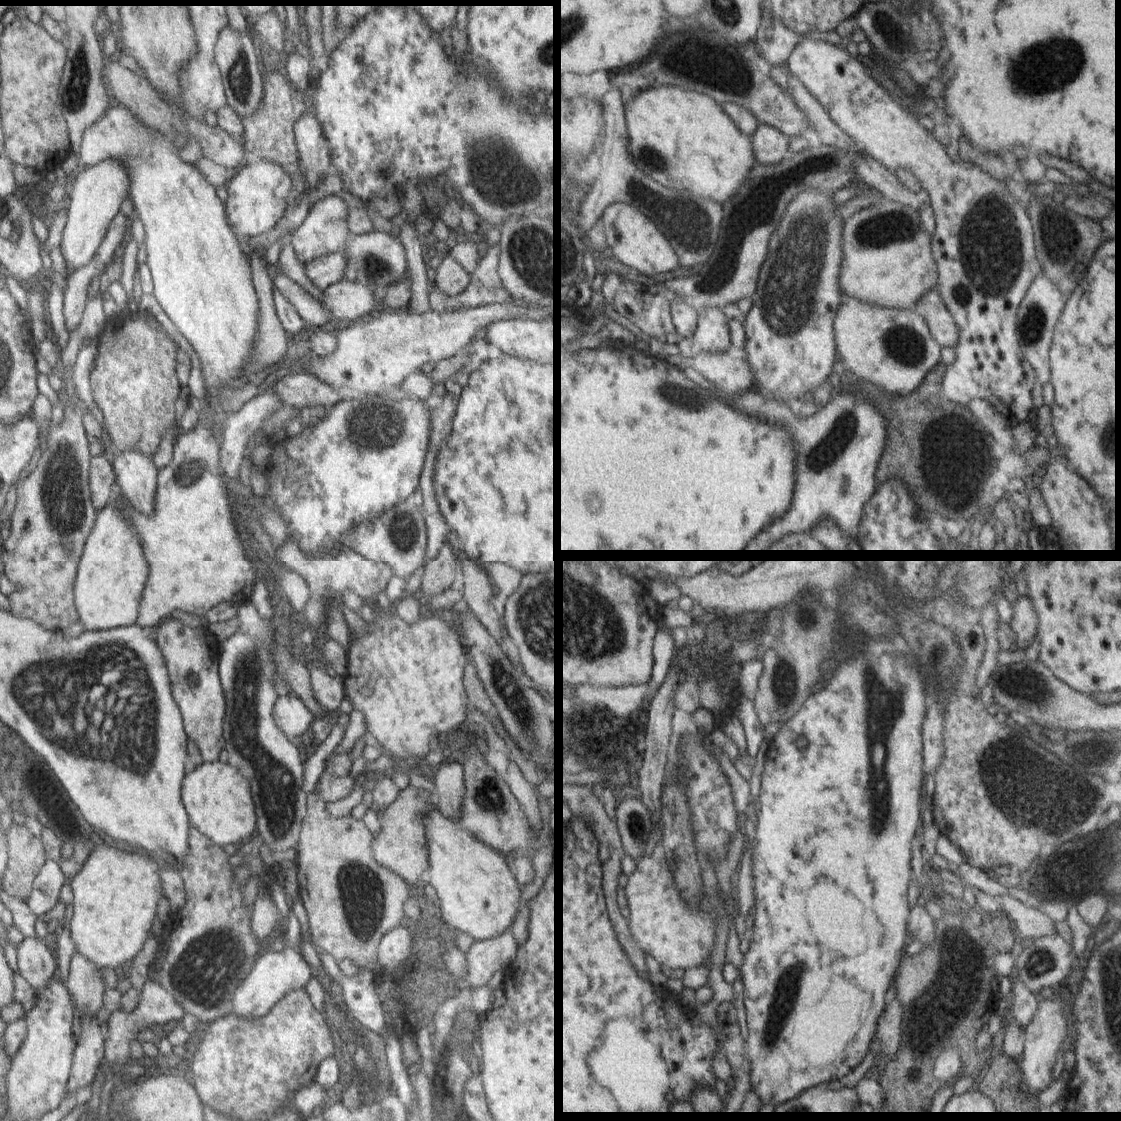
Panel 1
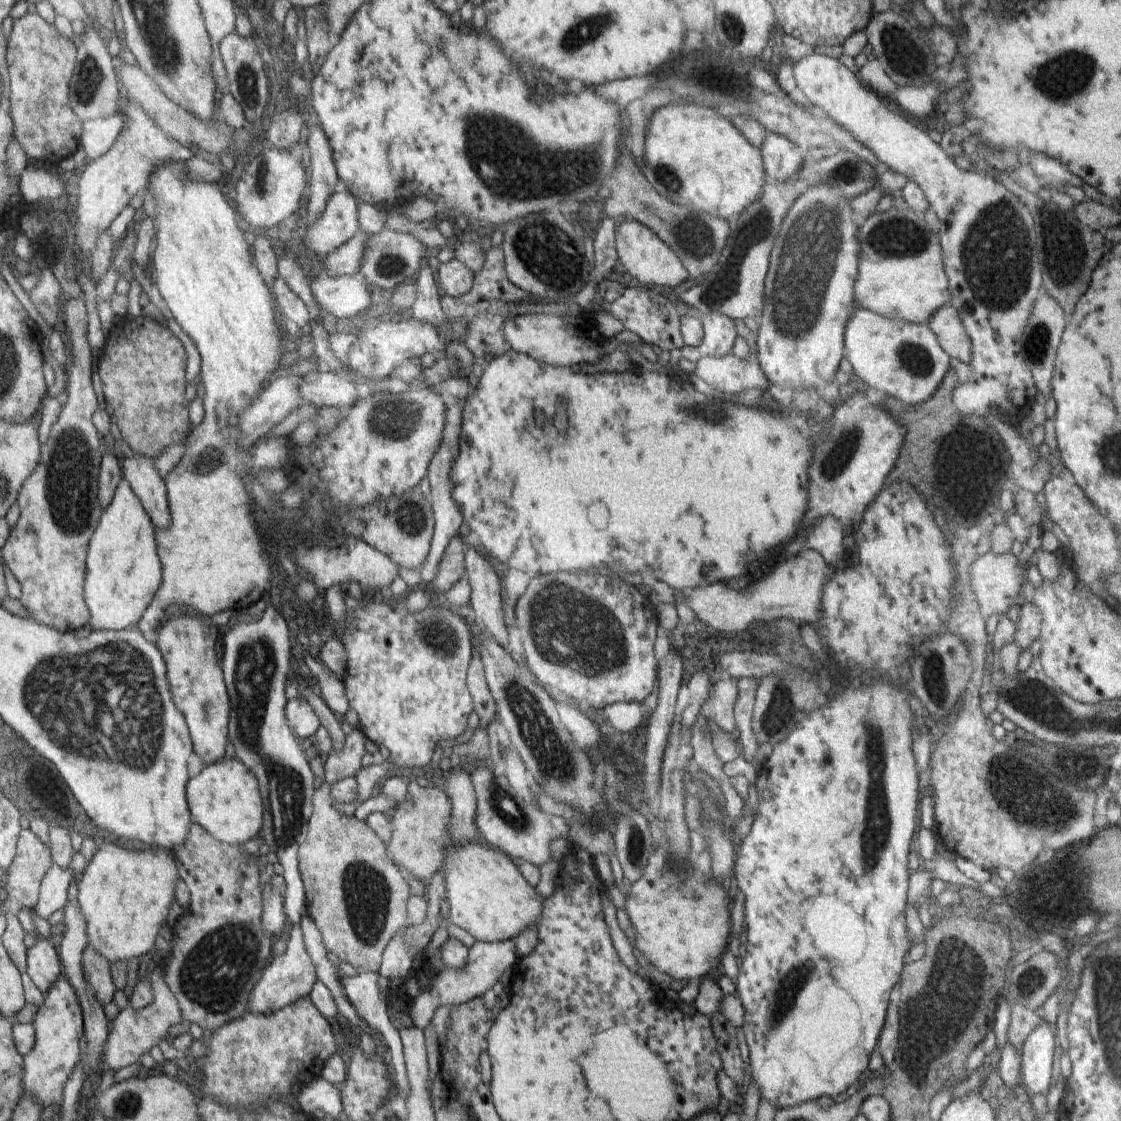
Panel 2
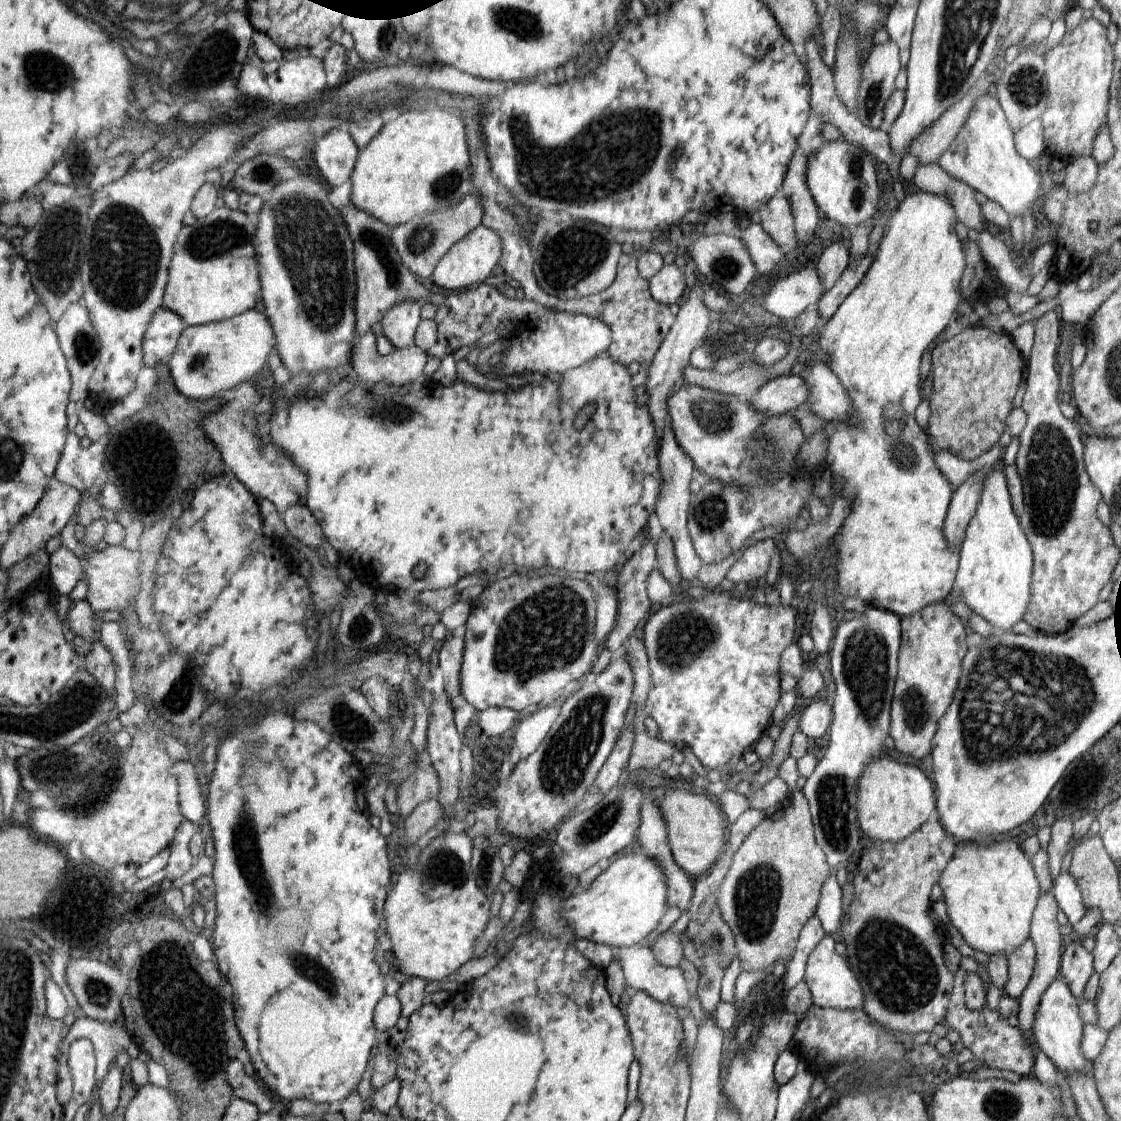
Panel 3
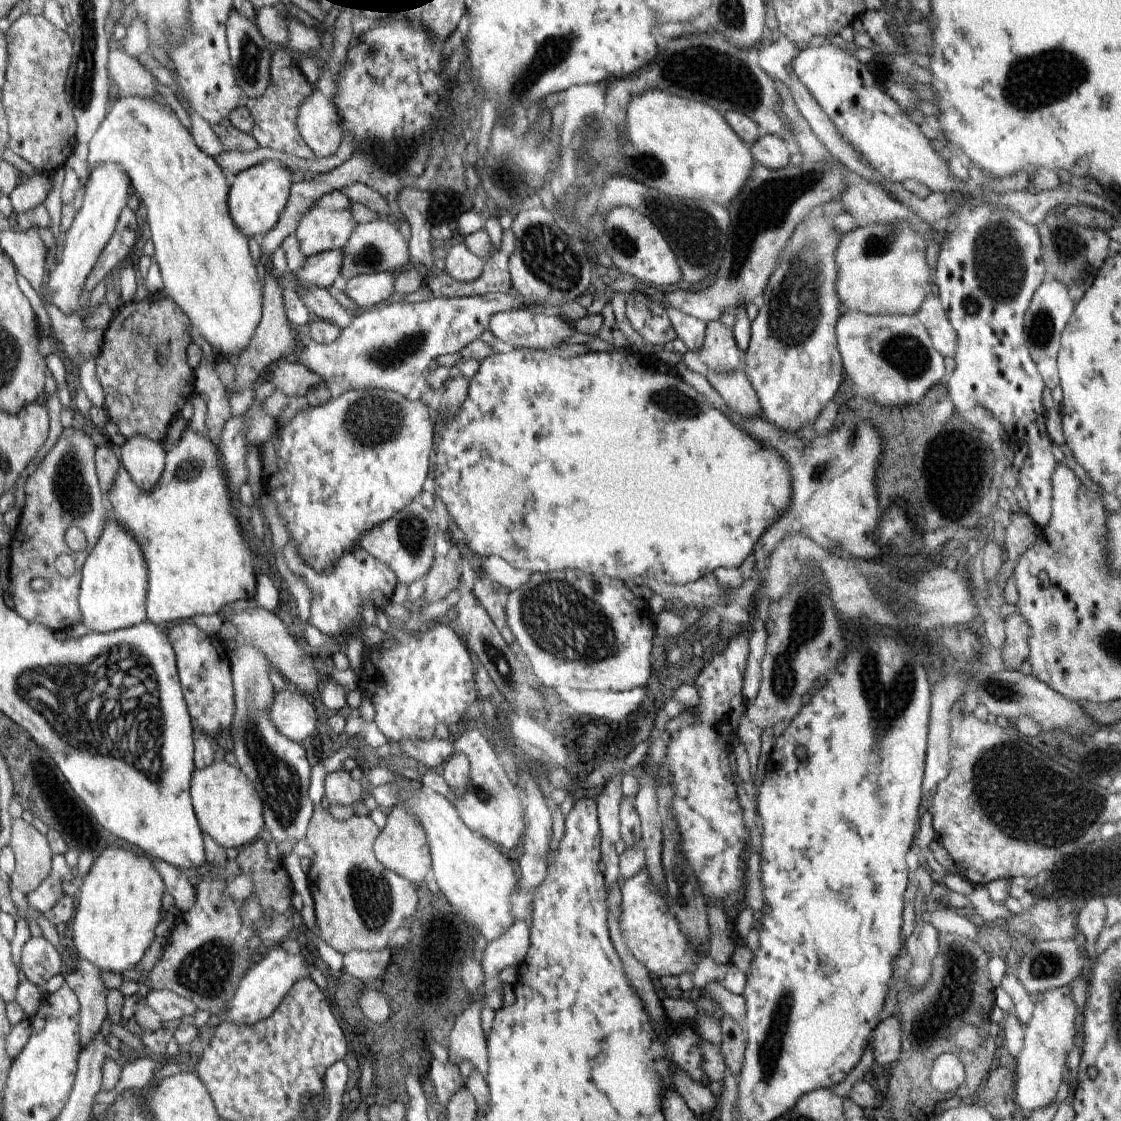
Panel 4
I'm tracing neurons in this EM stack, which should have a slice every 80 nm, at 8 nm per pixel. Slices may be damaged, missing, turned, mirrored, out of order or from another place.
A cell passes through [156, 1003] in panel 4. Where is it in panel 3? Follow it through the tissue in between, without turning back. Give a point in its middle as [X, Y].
[991, 1039]

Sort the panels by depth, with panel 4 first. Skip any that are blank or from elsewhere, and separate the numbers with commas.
4, 1, 2, 3

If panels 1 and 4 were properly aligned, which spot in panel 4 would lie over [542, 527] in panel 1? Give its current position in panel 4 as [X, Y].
[550, 521]

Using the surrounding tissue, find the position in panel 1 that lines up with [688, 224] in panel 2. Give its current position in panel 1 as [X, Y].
[682, 213]

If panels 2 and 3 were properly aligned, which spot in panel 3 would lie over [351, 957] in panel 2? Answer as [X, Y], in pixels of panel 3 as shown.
[769, 957]

